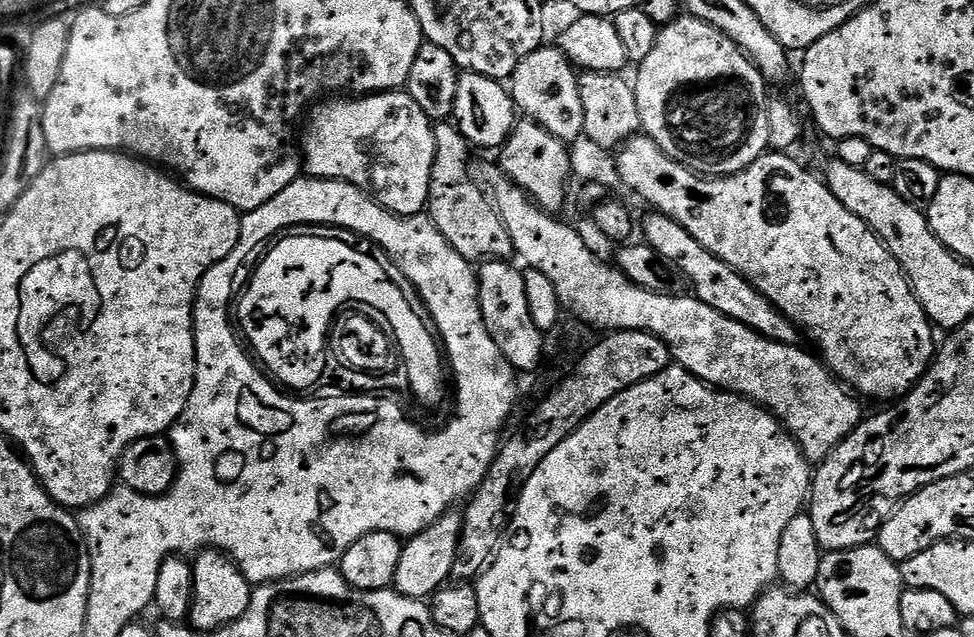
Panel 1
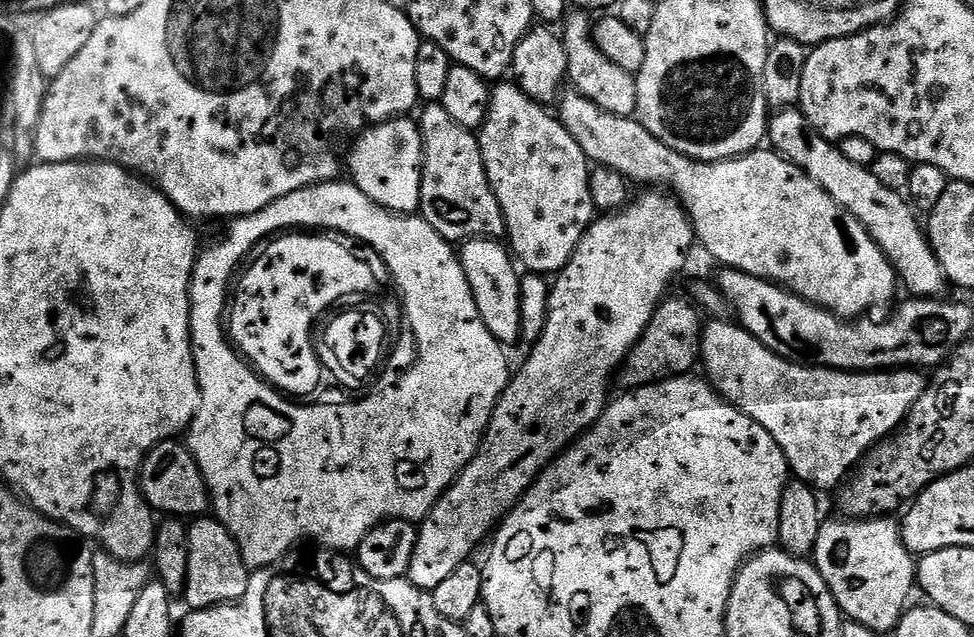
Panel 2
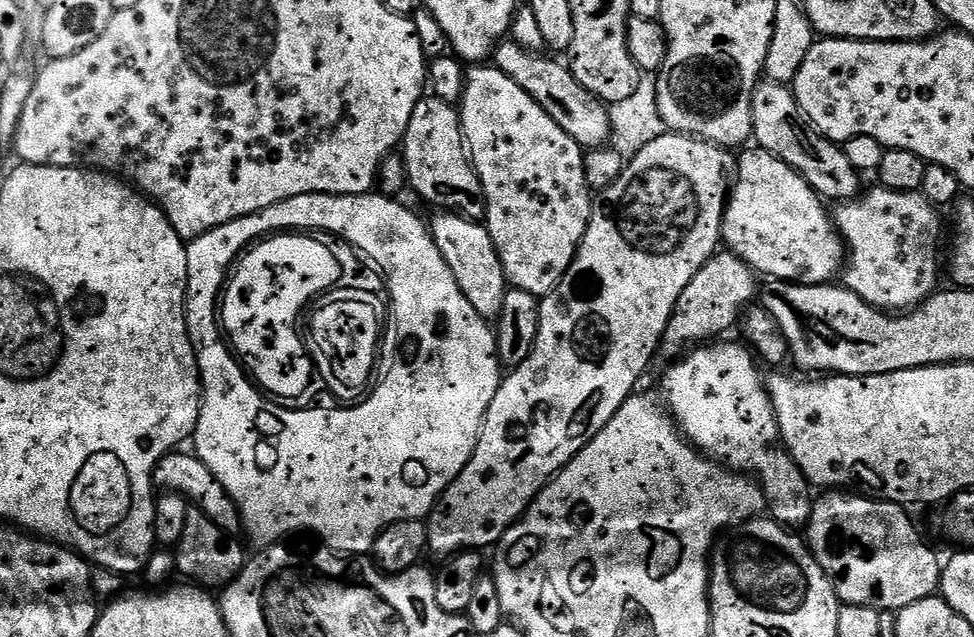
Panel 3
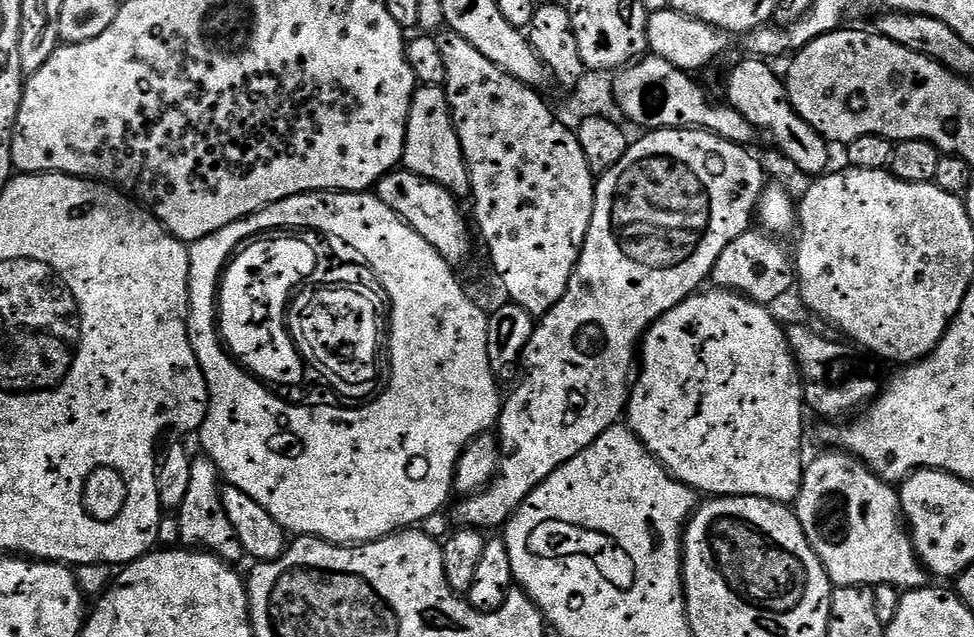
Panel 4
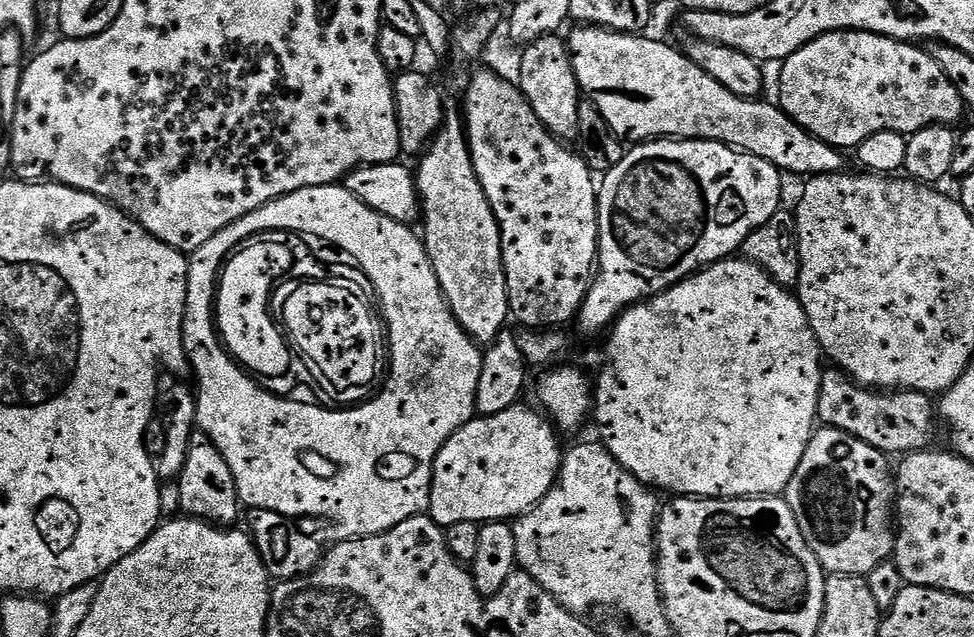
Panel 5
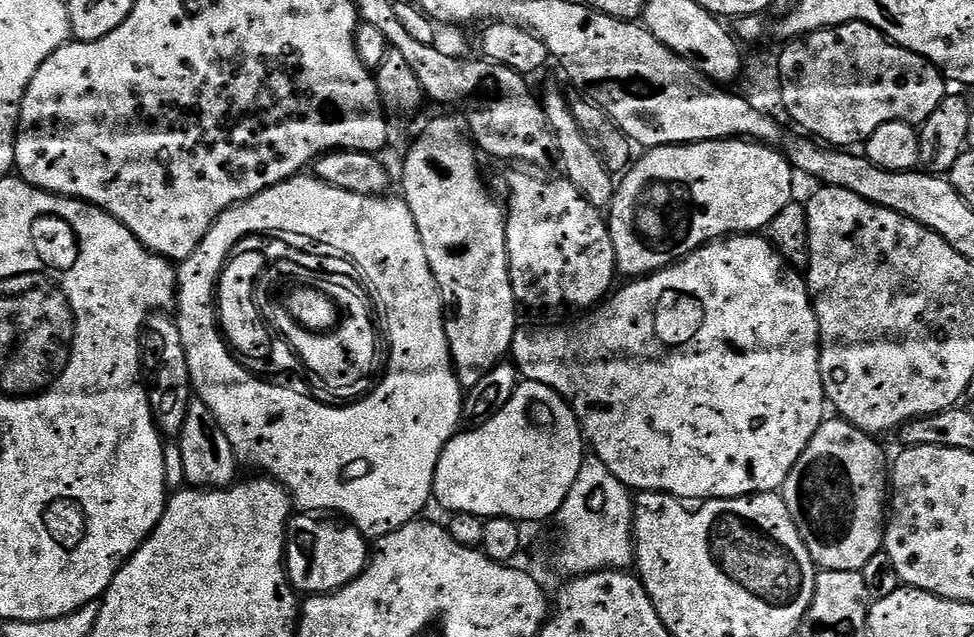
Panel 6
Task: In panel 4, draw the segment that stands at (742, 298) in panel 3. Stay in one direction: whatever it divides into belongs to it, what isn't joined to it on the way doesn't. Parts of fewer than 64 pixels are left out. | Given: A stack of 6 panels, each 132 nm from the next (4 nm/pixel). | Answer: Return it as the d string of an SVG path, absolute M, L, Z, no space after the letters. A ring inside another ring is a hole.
M749 230L738 234L738 238L734 238L734 242L730 242L726 246L726 250L722 250L722 254L718 254L718 262L714 262L714 270L710 277L711 283L716 283L713 285L717 289L739 292L741 296L747 296L748 299L759 304L765 306L775 305L775 300L782 299L791 288L793 291L798 280L793 257L780 243L781 241L777 237L763 230Z

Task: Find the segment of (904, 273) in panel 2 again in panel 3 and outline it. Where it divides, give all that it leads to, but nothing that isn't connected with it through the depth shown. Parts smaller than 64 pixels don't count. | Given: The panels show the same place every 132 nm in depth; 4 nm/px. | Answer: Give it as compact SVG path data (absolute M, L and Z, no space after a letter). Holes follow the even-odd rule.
M760 82L756 93L752 95L752 134L763 151L777 156L782 162L794 169L825 201L847 202L861 195L861 173L850 166L843 147L833 143L809 123L804 112L796 104L796 97L791 87L775 82Z

